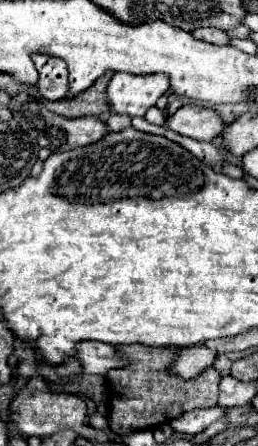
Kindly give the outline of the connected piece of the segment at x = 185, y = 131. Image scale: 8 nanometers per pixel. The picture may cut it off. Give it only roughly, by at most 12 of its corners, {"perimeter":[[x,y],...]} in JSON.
{"perimeter":[[188,103],[166,127],[196,141],[214,141],[224,119]]}

